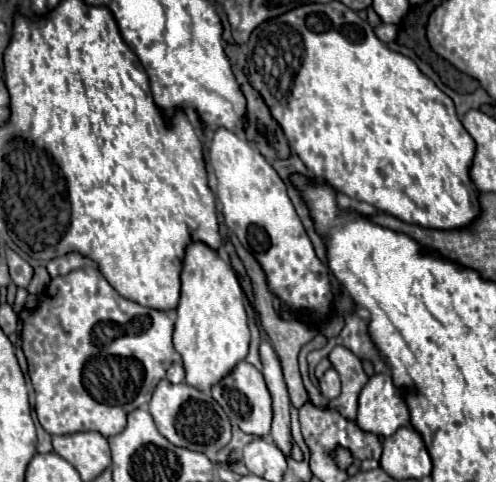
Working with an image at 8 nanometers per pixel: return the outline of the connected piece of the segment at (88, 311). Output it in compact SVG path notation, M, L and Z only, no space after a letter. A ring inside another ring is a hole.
M92 264L54 278L40 294L40 306L36 310L24 310L20 316L24 320L22 350L36 392L34 408L42 428L52 436L86 430L100 432L106 438L120 434L126 428L128 416L124 406L134 406L136 410L146 404L168 366L180 360L180 354L172 346L174 322L160 310L140 306L120 296Z

